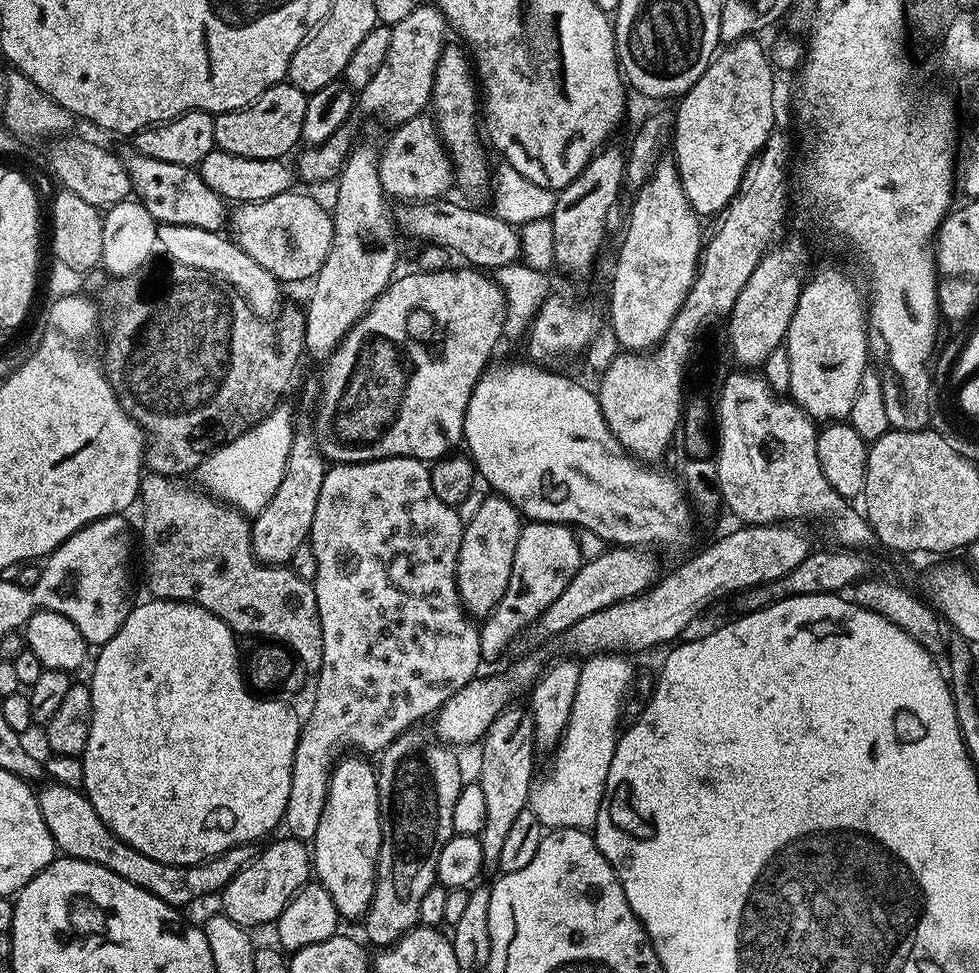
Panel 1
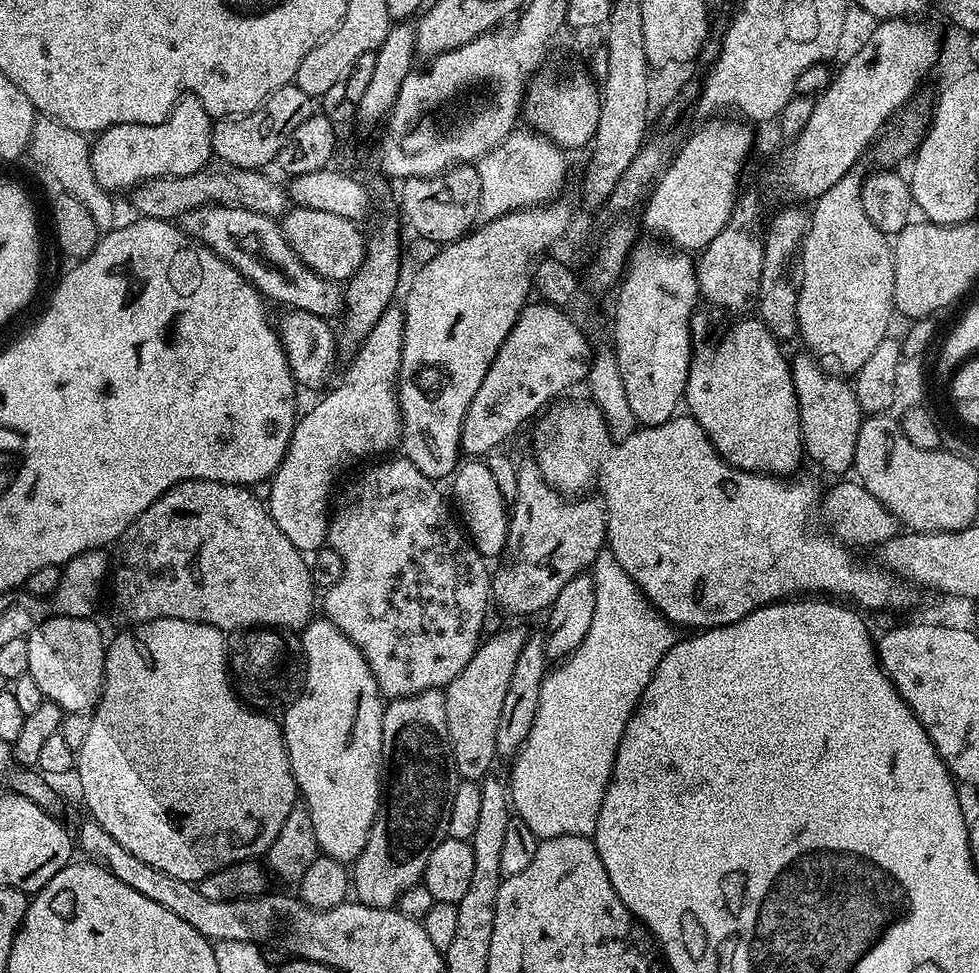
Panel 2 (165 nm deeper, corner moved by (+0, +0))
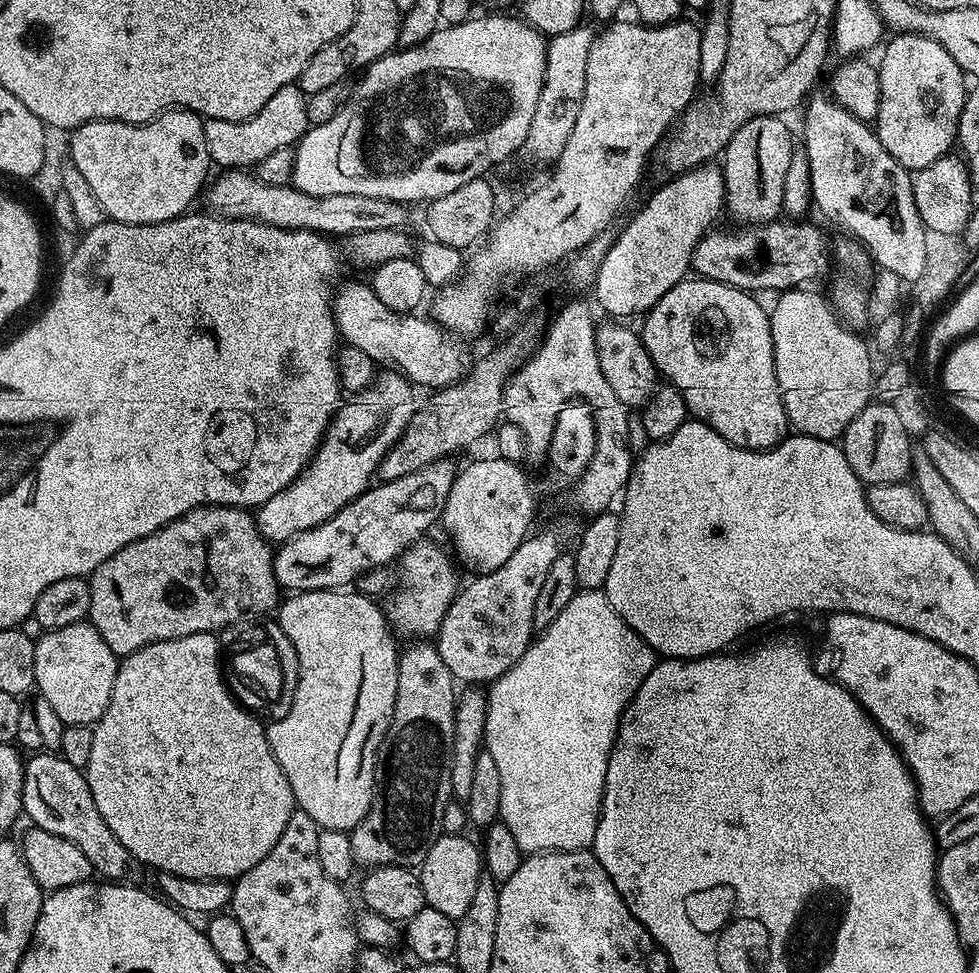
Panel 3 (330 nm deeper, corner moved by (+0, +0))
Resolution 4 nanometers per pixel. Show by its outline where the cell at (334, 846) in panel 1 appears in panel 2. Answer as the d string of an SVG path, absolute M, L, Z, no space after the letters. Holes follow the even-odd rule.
M313 618L304 625L299 636L300 644L304 647L302 664L303 667L304 664L308 667L308 673L304 676L304 689L300 696L298 692L283 713L284 745L303 807L308 809L310 822L314 822L317 849L335 860L355 862L370 838L372 823L375 822L376 812L380 808L380 759L384 745L382 730L385 701L366 658L355 642L346 638L342 630L338 630L338 626L334 626L326 618Z

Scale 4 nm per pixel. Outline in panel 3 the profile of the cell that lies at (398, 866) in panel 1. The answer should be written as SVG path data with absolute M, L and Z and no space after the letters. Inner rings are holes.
M412 642L409 644L412 645L405 652L403 649L399 653L398 694L394 702L392 721L376 755L376 787L372 794L372 805L366 814L366 818L362 818L362 822L358 822L358 826L353 828L350 833L354 846L354 858L357 865L363 866L365 869L381 868L382 866L402 866L403 868L415 869L426 858L430 846L434 846L436 839L441 836L442 810L446 810L446 806L453 799L452 787L450 786L450 762L452 761L450 749L452 746L452 730L456 723L456 701L458 699L456 688L458 689L458 684L457 681L453 680L450 670L446 670L446 662L442 662L442 654L438 654L435 643Z

